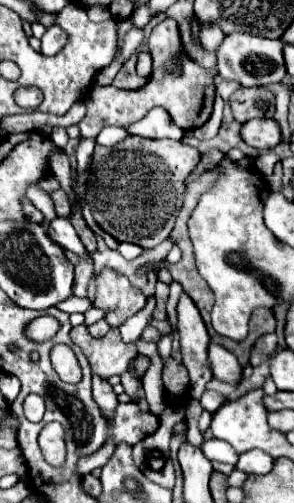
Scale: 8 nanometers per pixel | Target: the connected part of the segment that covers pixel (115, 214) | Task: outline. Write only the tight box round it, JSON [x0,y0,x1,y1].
[84,136,200,250]

